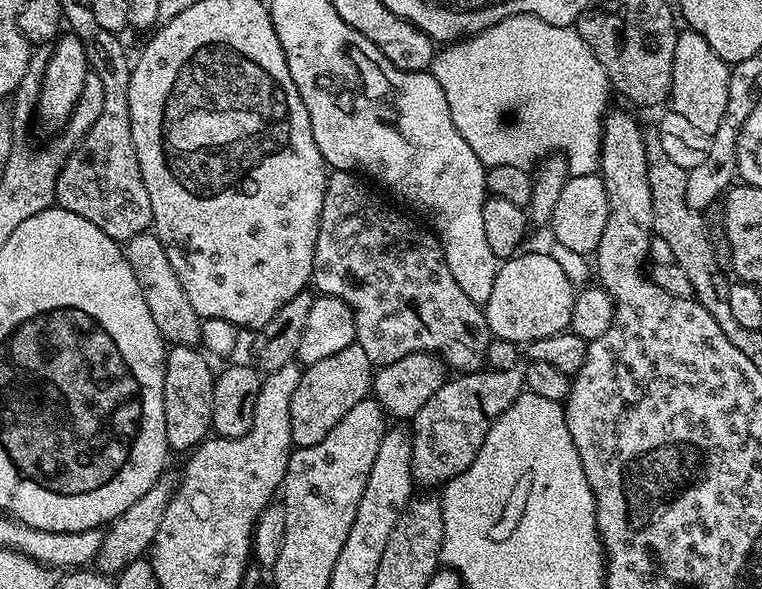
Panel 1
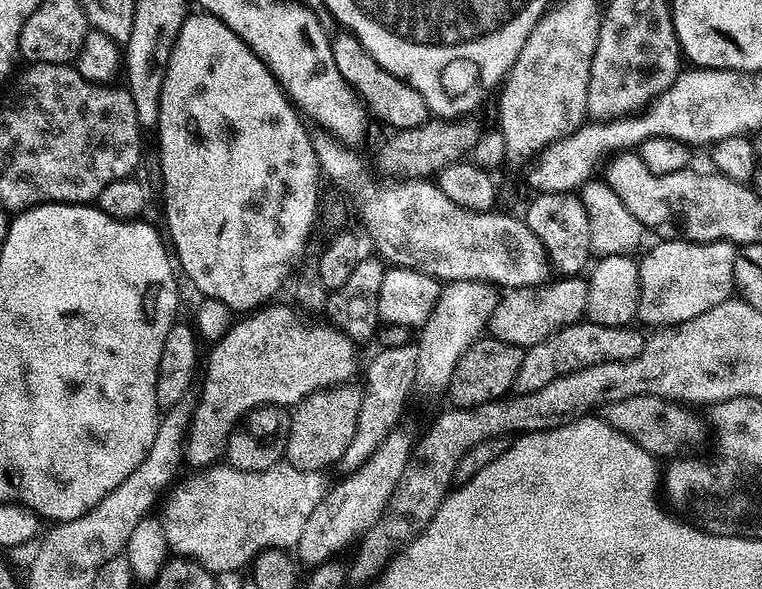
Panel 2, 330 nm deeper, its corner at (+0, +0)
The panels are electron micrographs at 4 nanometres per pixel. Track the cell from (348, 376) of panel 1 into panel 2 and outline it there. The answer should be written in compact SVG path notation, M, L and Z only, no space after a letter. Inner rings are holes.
M355 383L335 384L332 388L320 388L311 392L305 400L291 409L290 434L286 442L284 460L293 464L298 470L323 473L324 468L339 465L342 454L346 454L346 446L350 446L350 438L354 438L354 430L358 426L358 410L362 410L363 391L355 388Z

